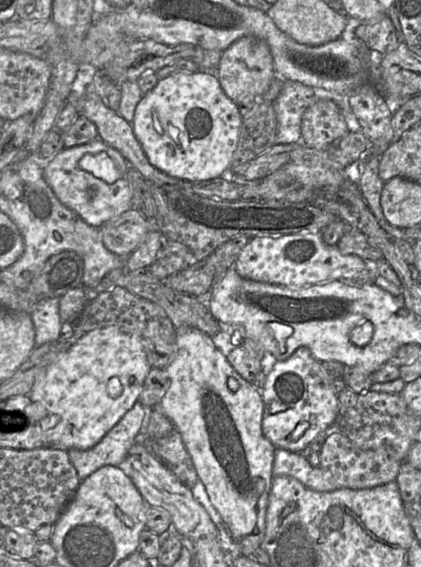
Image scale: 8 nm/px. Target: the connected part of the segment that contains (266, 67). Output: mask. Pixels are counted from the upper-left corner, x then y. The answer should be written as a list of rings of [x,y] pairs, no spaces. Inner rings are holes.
[[[243,36],[222,51],[217,78],[226,96],[235,103],[244,98],[259,98],[277,76],[268,45],[254,36]]]

